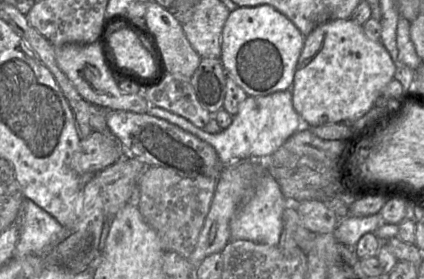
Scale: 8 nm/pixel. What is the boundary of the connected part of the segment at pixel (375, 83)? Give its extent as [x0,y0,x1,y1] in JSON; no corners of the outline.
[290,19,396,126]

